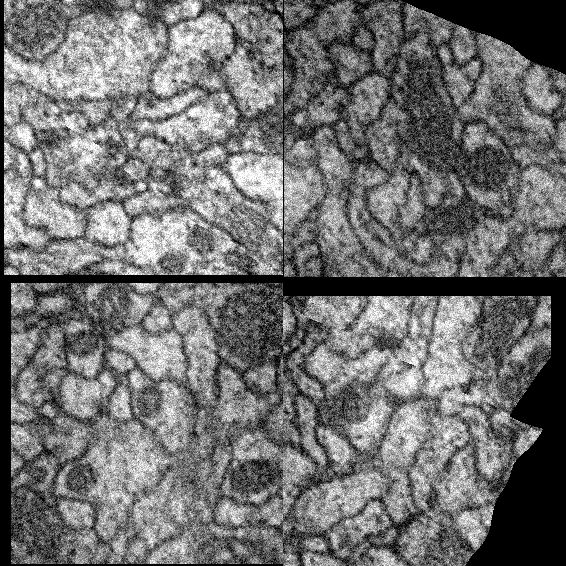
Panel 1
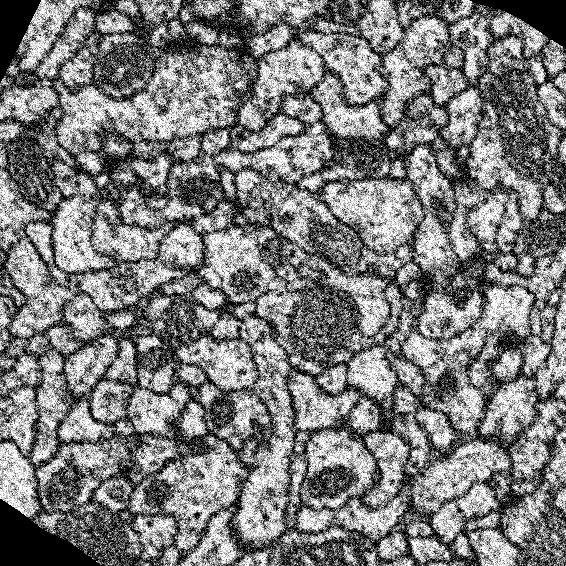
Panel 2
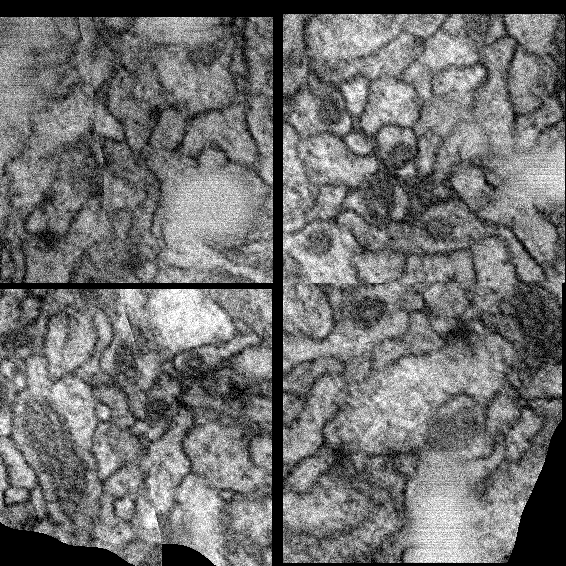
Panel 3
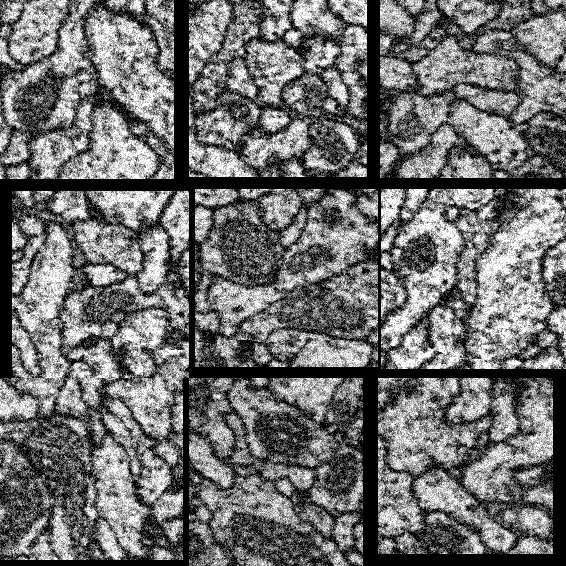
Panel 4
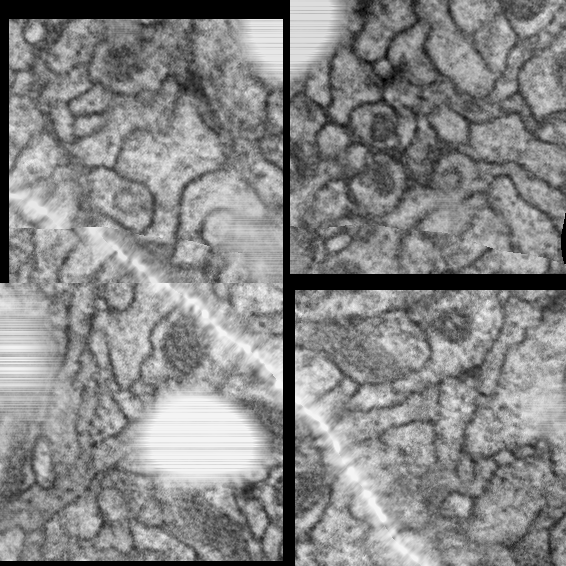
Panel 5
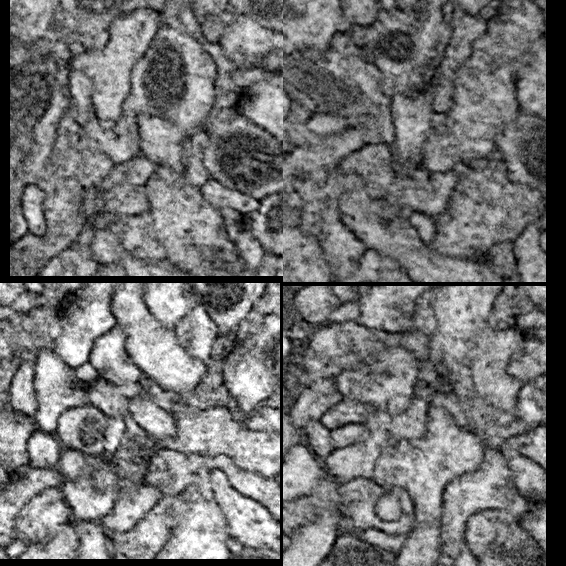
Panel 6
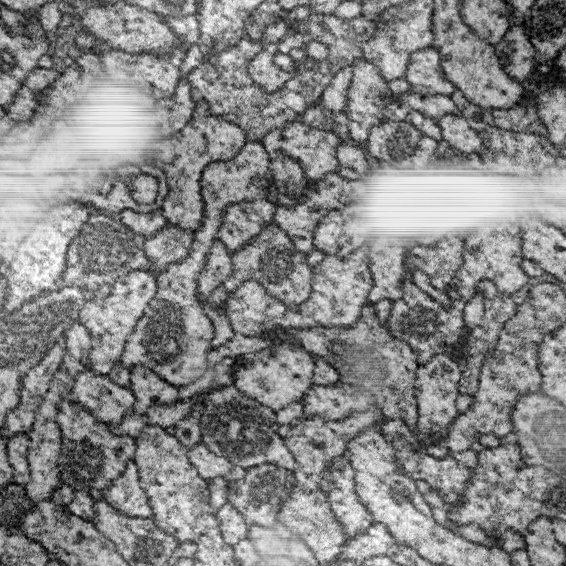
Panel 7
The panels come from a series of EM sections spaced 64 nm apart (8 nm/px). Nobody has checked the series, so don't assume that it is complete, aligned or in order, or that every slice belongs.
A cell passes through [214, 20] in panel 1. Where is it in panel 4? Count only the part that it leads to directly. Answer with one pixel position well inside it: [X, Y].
[448, 334]

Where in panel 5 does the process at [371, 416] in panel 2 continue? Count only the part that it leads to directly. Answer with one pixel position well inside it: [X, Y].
[191, 251]

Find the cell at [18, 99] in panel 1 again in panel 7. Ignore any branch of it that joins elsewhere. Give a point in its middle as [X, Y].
[513, 371]

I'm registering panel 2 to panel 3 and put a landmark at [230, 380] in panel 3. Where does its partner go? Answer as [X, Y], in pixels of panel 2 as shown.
[336, 144]

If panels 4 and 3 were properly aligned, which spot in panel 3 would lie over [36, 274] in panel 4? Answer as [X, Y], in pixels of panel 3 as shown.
[60, 112]

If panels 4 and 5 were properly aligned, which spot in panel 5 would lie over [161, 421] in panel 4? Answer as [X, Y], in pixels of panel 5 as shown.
[132, 370]

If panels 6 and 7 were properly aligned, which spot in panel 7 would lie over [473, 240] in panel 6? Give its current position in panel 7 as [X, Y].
[485, 523]

